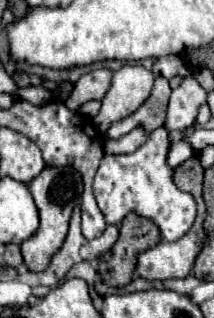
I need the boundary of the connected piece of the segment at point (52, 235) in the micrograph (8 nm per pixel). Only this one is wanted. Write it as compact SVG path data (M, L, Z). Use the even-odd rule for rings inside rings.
M44 167L42 173L28 183L28 189L30 189L30 193L34 197L34 203L38 207L38 213L40 213L40 227L32 237L28 237L20 245L20 249L22 249L24 263L26 263L26 267L30 271L44 271L48 267L52 255L64 243L64 237L68 233L68 221L70 221L72 209L80 203L82 177L72 167ZM76 183L78 183L78 193L76 193Z

